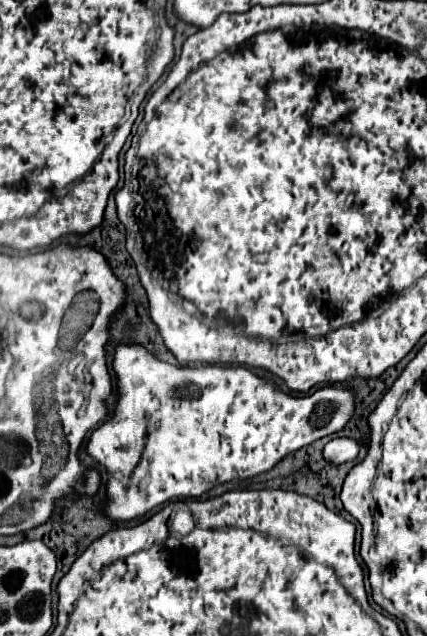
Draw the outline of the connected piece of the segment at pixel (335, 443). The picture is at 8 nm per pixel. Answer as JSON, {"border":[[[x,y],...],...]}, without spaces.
{"border":[[[345,436],[333,438],[323,448],[323,456],[331,464],[343,464],[343,462],[355,460],[357,454],[359,454],[359,442],[355,438],[345,438]]]}

